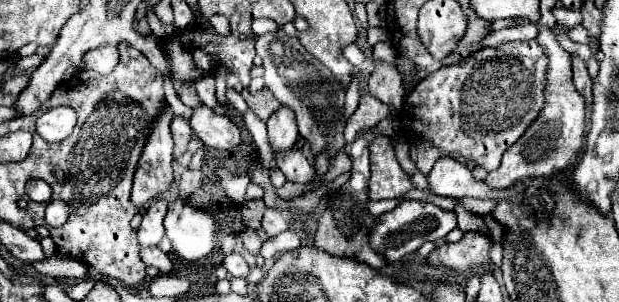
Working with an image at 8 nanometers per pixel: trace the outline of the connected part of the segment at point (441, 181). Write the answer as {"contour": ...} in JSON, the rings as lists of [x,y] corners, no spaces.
{"contour":[[[439,159],[431,173],[427,175],[429,191],[435,195],[451,195],[451,197],[487,197],[489,199],[508,199],[524,192],[528,187],[525,182],[517,182],[512,188],[492,190],[483,183],[475,181],[471,169],[457,163],[455,159]]]}

